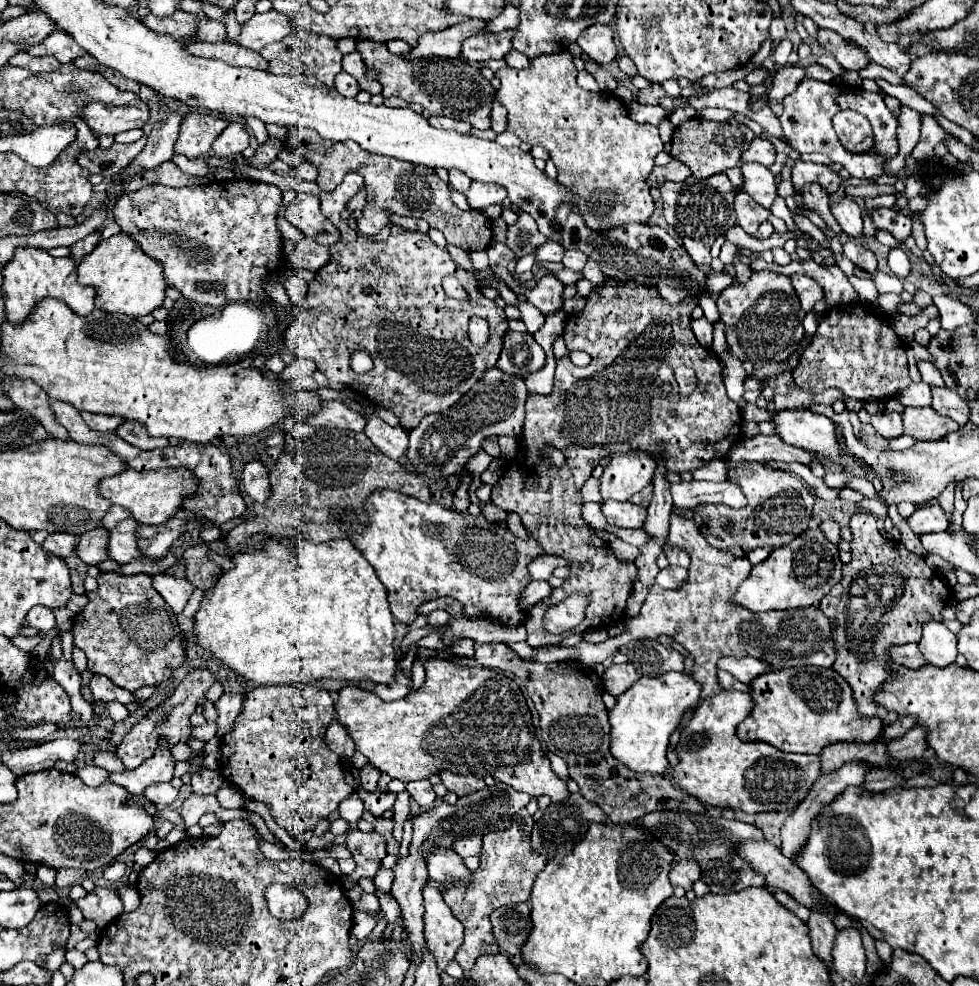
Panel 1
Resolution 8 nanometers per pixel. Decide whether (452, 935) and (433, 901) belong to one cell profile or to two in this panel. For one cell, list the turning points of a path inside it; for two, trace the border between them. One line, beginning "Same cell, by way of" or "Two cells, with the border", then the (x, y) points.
Same cell, by way of (443, 919)

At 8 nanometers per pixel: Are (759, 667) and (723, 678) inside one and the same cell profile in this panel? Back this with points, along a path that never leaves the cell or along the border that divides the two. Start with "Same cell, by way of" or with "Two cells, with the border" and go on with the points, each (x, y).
Two cells, with the border (719, 669), (731, 672), (734, 678), (737, 678), (738, 680), (740, 680), (740, 682), (743, 682), (744, 684), (749, 683)

